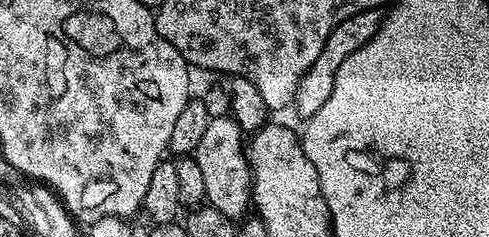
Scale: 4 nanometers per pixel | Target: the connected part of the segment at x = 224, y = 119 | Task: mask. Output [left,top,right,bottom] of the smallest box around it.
[194,115,252,221]

